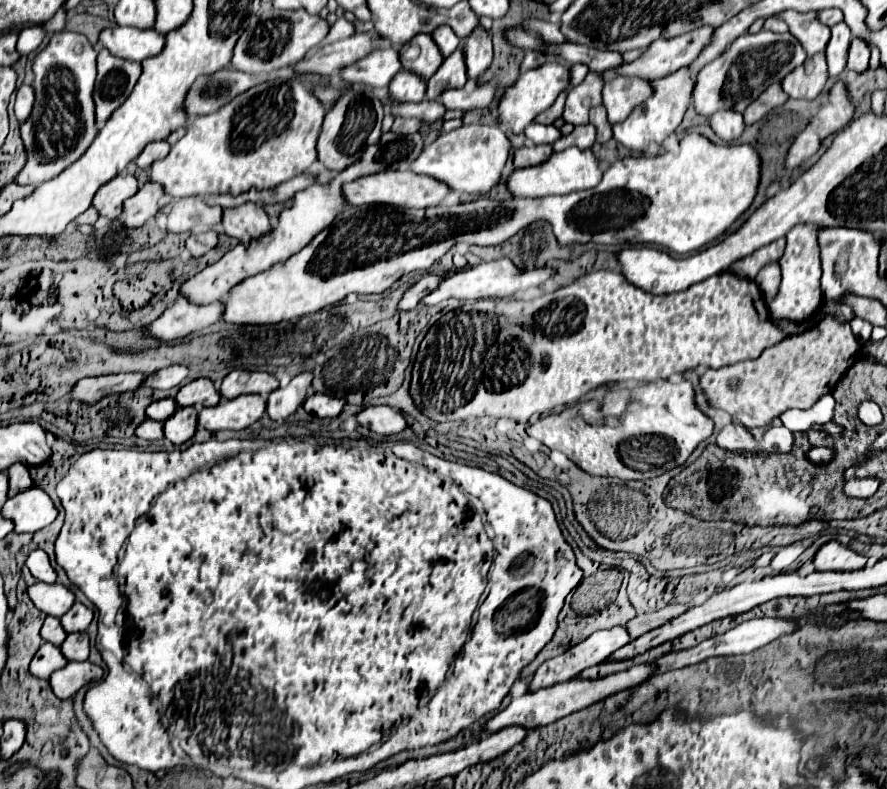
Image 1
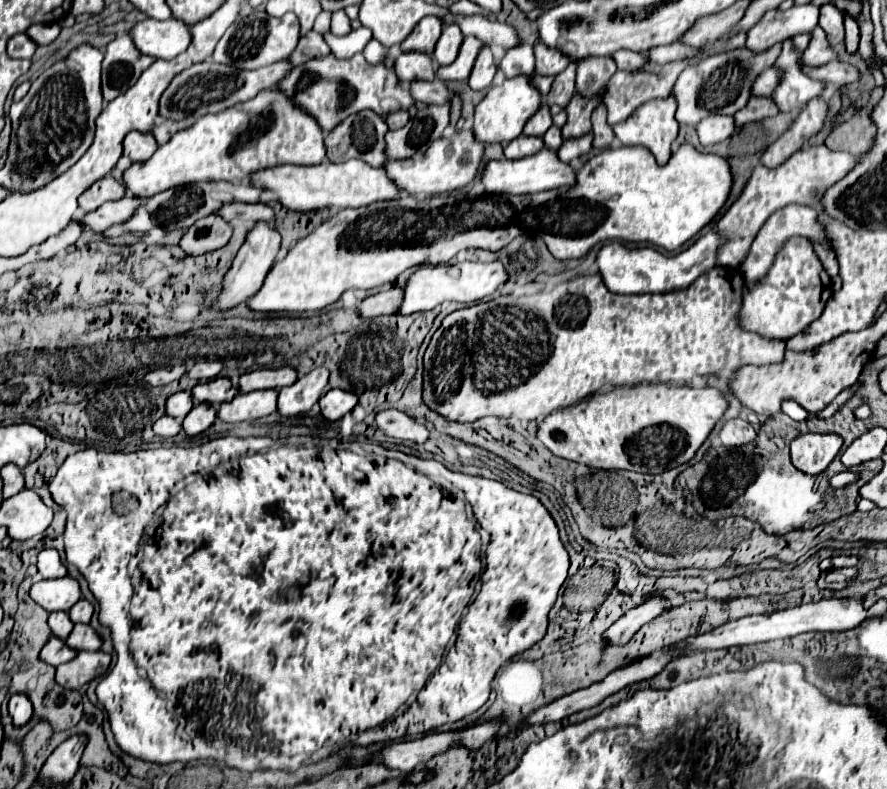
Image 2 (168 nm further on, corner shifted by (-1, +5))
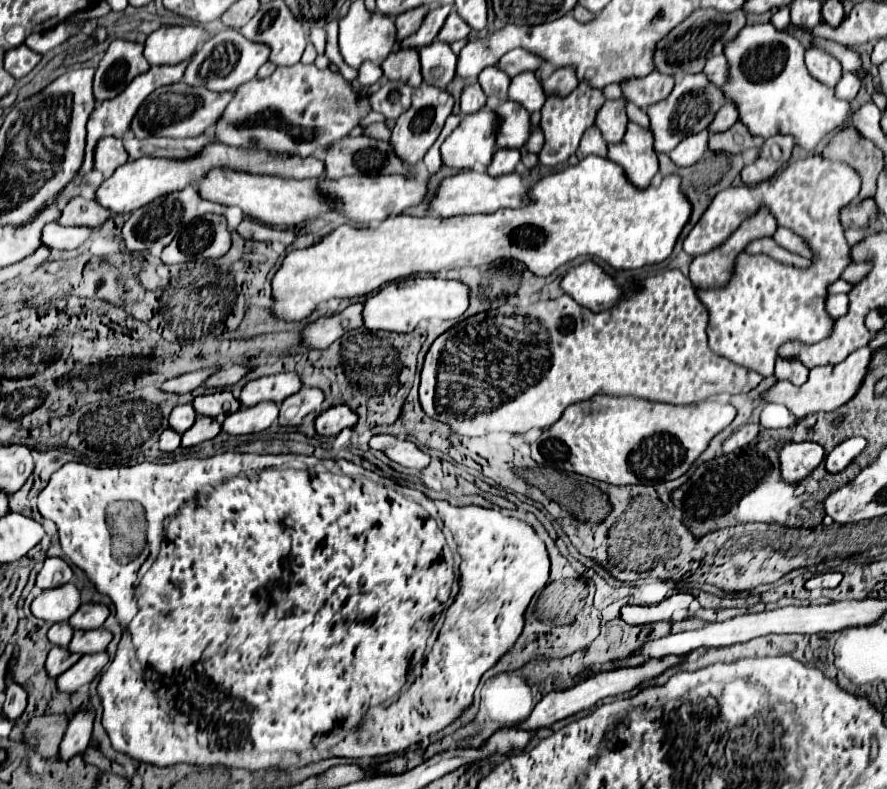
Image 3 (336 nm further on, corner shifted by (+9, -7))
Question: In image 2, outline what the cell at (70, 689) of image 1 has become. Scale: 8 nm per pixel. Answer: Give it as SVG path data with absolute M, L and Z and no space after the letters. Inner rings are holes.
M80 651L70 663L56 667L56 681L66 689L80 689L92 679L106 673L110 665L110 655L102 651Z

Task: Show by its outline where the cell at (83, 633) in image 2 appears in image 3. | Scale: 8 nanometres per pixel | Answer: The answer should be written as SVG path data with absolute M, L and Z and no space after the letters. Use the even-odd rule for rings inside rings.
M104 627L90 629L90 631L74 631L74 637L68 649L74 653L82 653L82 655L100 653L100 651L106 651L110 641L112 641L112 633L106 631Z

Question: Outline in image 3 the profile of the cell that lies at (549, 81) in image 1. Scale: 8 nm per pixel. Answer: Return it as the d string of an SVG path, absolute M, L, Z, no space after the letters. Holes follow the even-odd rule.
M488 107L466 115L440 147L442 165L460 171L486 171L496 151L496 121Z

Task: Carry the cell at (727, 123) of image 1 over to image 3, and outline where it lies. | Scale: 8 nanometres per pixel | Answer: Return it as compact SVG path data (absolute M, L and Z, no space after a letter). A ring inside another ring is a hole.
M700 131L692 137L686 137L684 141L678 143L678 147L674 151L670 151L670 159L672 163L676 163L678 167L690 167L694 165L706 151L708 147L708 131Z

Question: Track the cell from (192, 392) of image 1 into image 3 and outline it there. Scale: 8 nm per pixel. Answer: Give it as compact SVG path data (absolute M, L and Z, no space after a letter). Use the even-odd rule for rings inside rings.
M216 391L210 395L200 395L194 399L194 409L198 415L218 417L218 415L230 415L240 409L240 401L234 399L230 391Z

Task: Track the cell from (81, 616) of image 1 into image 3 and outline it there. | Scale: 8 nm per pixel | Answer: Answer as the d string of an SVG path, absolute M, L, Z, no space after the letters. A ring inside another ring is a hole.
M84 603L80 609L68 619L68 623L74 629L96 629L102 627L106 617L110 615L110 609L102 603Z

